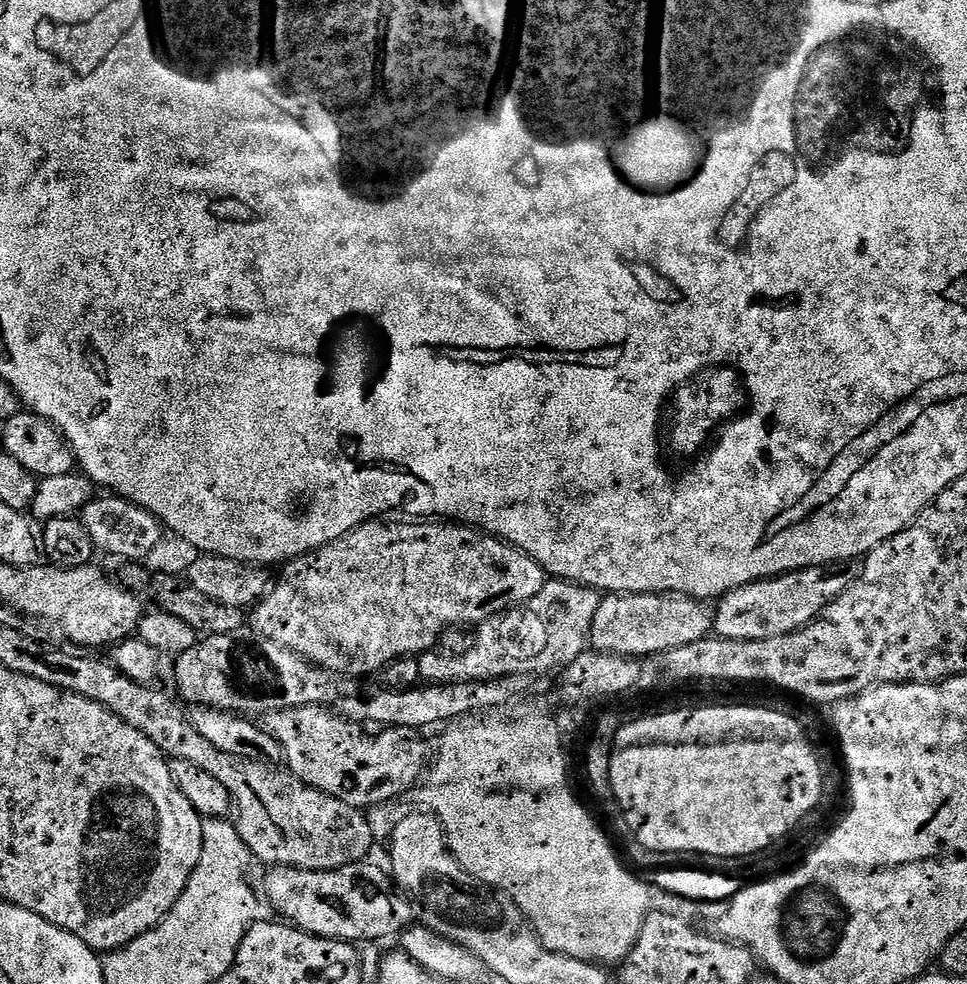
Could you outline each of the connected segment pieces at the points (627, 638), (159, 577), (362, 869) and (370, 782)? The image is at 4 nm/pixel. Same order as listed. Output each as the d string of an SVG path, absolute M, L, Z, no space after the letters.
M622 592L619 594L608 594L601 599L598 606L598 612L594 614L594 620L592 622L592 633L590 635L590 644L597 652L609 652L615 656L630 656L633 658L645 658L644 656L659 657L661 653L670 651L675 647L682 647L691 644L692 642L698 642L700 639L706 639L710 636L710 633L714 628L714 612L711 607L705 601L696 600L693 596L679 596L676 592Z
M130 562L124 566L124 576L122 583L125 588L131 589L137 594L145 594L150 590L154 592L155 604L161 611L170 613L182 622L187 622L195 628L198 634L227 636L235 635L236 630L246 622L246 614L243 609L234 606L228 606L225 603L217 602L214 598L209 598L202 594L200 590L195 590L192 584L189 584L183 577L174 575L156 574L148 570L145 565L138 562Z
M372 863L351 864L329 872L272 866L265 871L268 873L264 876L262 896L267 903L269 900L285 916L281 917L289 925L299 928L302 932L309 932L311 936L321 936L327 940L347 940L349 942L384 940L387 936L399 937L400 933L413 923L412 908L408 905L408 901L400 895L395 883L390 879L389 873L385 869L383 872L378 865Z
M324 706L287 708L270 712L266 727L280 744L287 771L304 784L322 790L361 810L400 796L425 775L430 764L430 744L415 728L369 730L357 721L345 720Z

